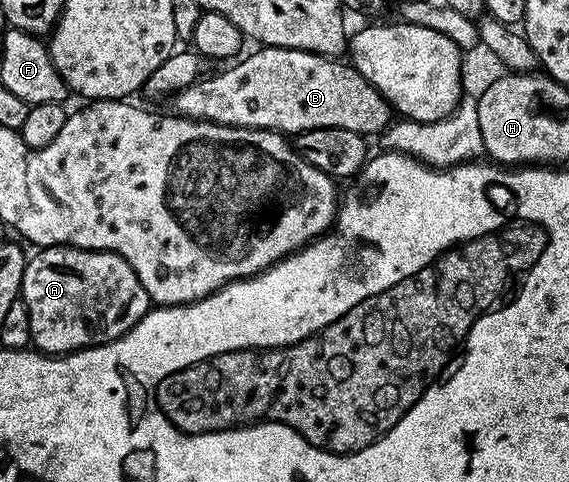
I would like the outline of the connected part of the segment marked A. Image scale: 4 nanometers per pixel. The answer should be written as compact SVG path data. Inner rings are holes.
M48 245L37 250L35 257L31 256L26 263L26 270L22 276L22 291L20 300L27 307L28 315L31 319L31 337L33 348L51 355L61 355L64 353L75 353L77 349L87 349L93 345L106 345L110 341L120 339L131 329L136 323L140 323L140 319L152 308L152 302L148 291L144 291L144 283L140 283L140 279L136 275L136 271L132 271L132 267L128 267L128 263L120 255L99 251L97 249L77 249L71 245Z

